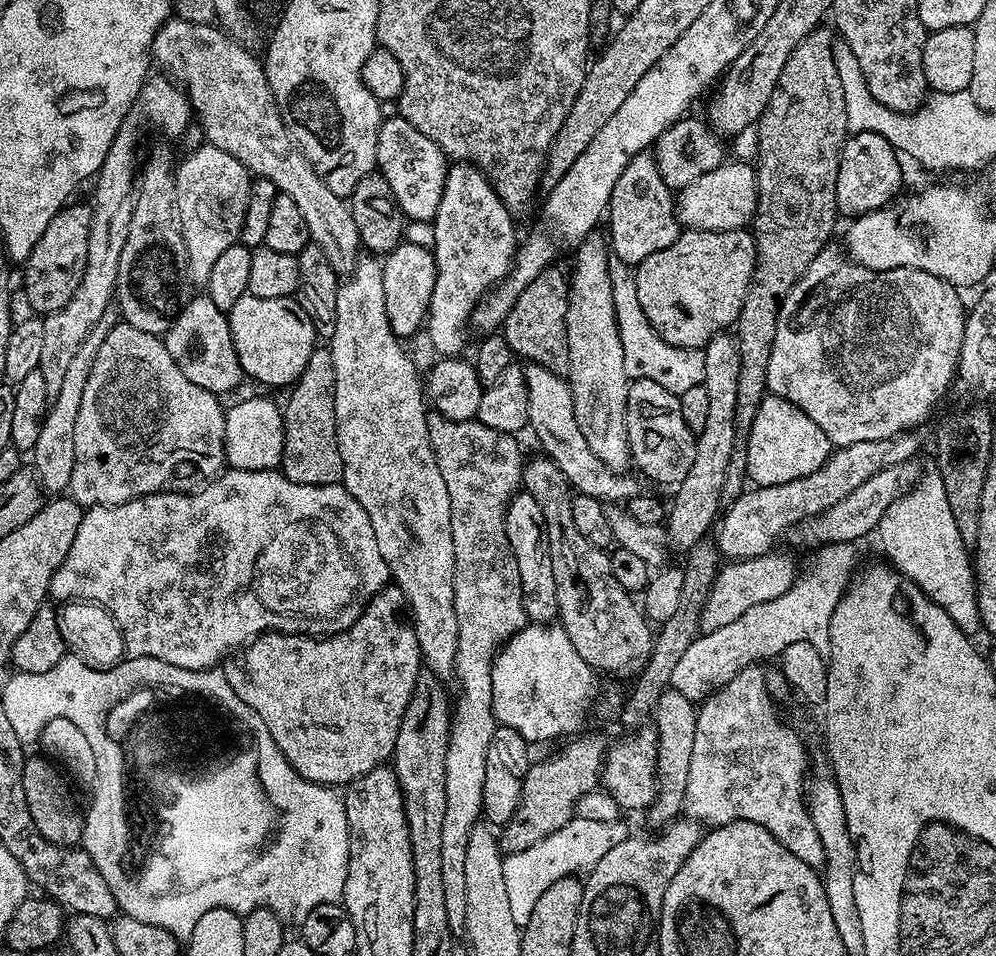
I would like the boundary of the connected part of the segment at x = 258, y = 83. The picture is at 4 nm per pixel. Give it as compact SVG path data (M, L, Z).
M169 18L158 30L152 43L151 59L161 64L163 71L170 74L171 79L179 82L188 94L195 119L199 127L204 129L207 143L218 146L218 150L226 150L226 154L234 154L253 177L274 182L277 193L294 198L298 210L302 210L302 218L306 218L308 235L311 243L322 246L326 258L330 258L330 266L338 274L347 274L356 265L362 252L358 226L354 226L354 214L351 203L345 197L334 194L326 182L314 170L312 164L302 153L294 138L286 130L276 105L274 94L270 90L270 82L264 73L263 63L256 60L236 40L231 40L227 31L212 24L195 24L194 22Z

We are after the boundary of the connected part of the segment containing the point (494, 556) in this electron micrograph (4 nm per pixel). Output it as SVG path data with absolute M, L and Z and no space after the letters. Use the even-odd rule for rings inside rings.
M439 414L428 417L428 433L430 434L430 446L436 455L438 470L442 470L442 482L446 482L446 494L450 494L450 530L454 534L454 614L458 620L458 652L456 654L455 679L460 679L460 697L454 700L454 711L450 716L448 730L448 749L446 750L446 814L442 818L442 884L448 884L448 900L460 900L460 856L466 856L466 842L470 836L470 830L482 816L482 782L486 782L486 750L490 746L490 738L494 738L498 727L492 714L492 657L497 655L498 649L515 634L522 631L529 623L526 610L522 606L522 582L518 562L514 558L514 550L508 541L506 534L506 510L508 504L521 487L524 478L524 465L526 456L520 453L520 444L515 435L496 432L481 424L479 420L446 420Z

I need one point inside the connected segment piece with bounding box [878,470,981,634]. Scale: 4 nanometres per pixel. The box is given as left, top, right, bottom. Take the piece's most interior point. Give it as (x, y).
(920, 537)

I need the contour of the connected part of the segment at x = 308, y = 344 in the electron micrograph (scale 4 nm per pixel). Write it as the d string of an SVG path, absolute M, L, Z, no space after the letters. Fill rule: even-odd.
M247 295L238 298L238 302L234 302L234 306L226 315L234 350L238 354L238 362L245 377L249 381L257 380L268 388L287 389L295 384L302 370L306 370L310 354L318 346L316 327L312 325L308 309L303 303L290 296L258 298Z

